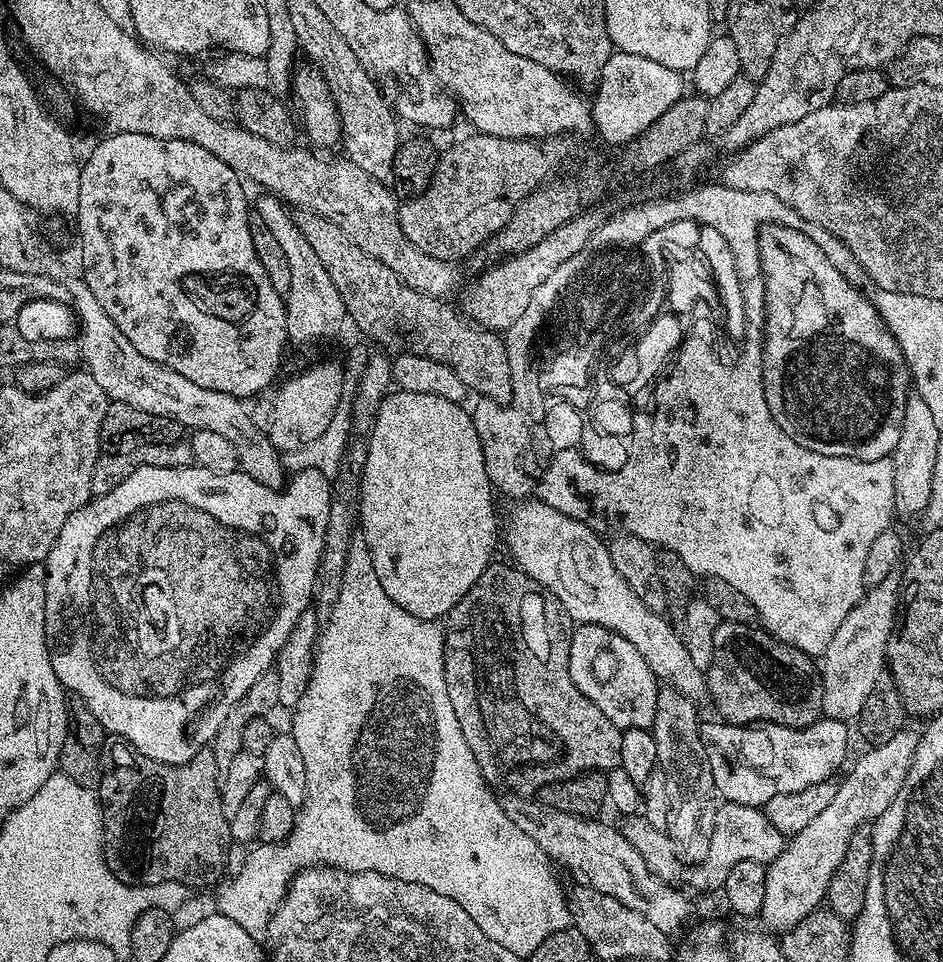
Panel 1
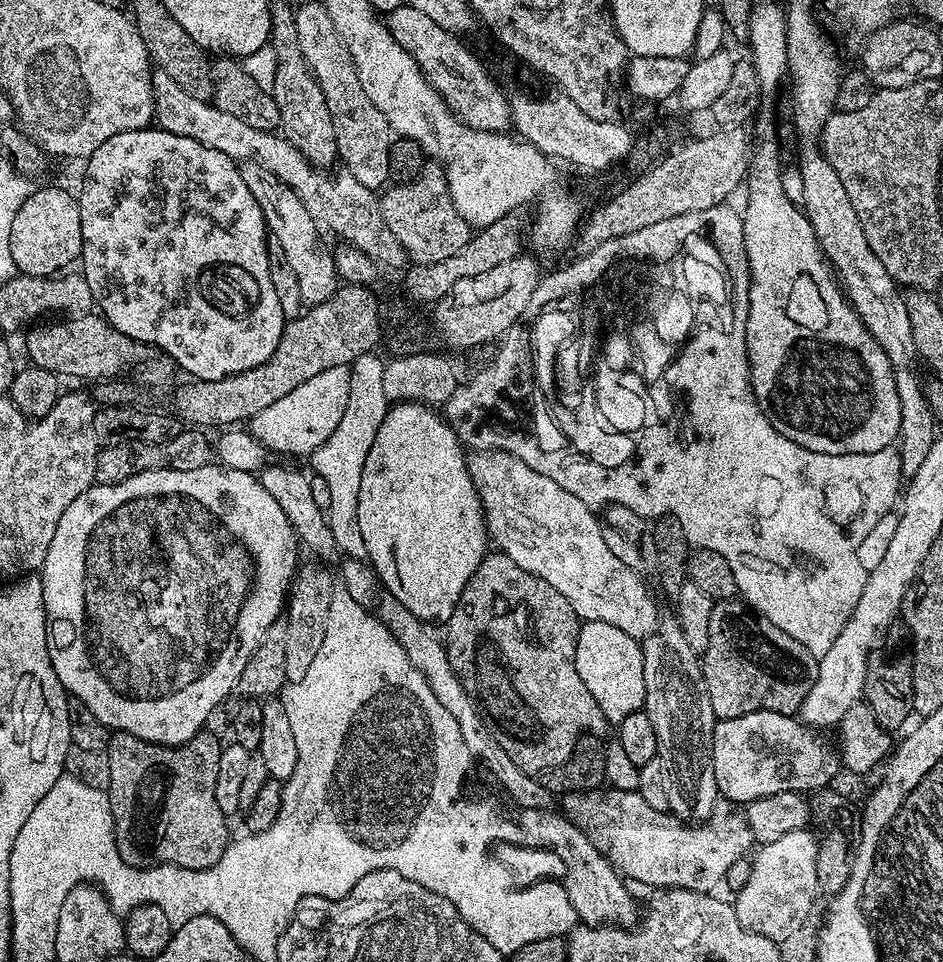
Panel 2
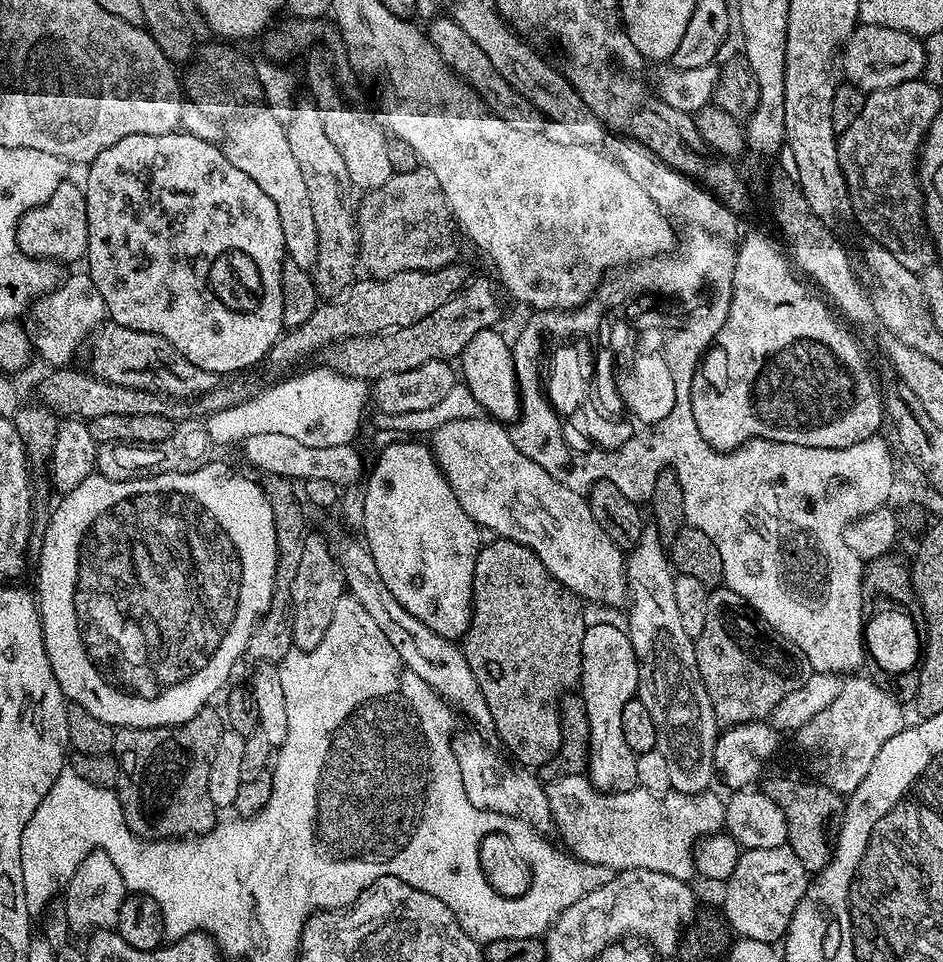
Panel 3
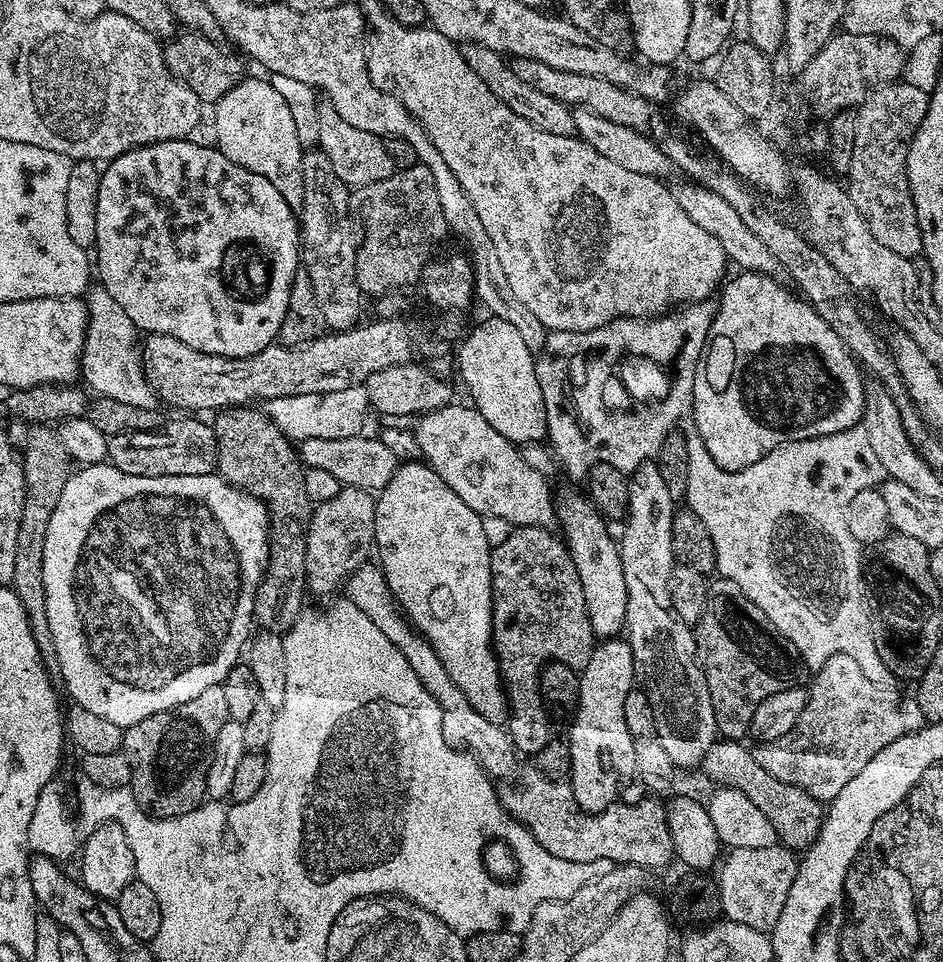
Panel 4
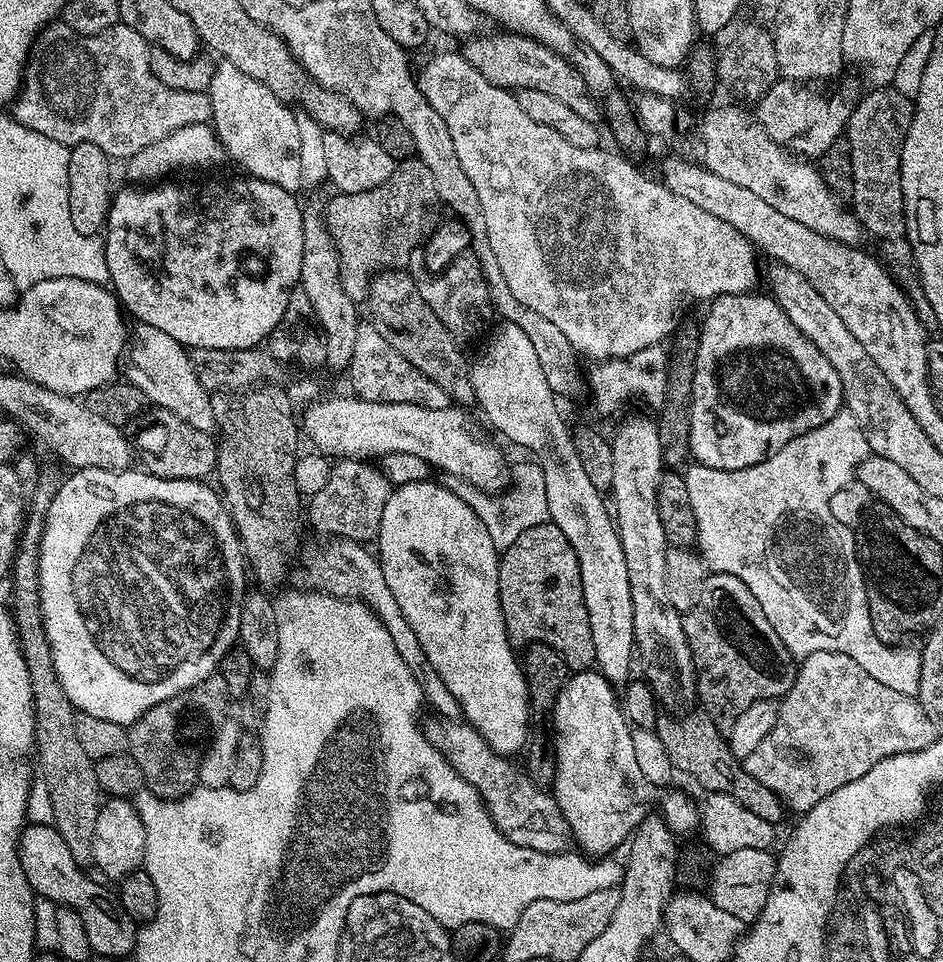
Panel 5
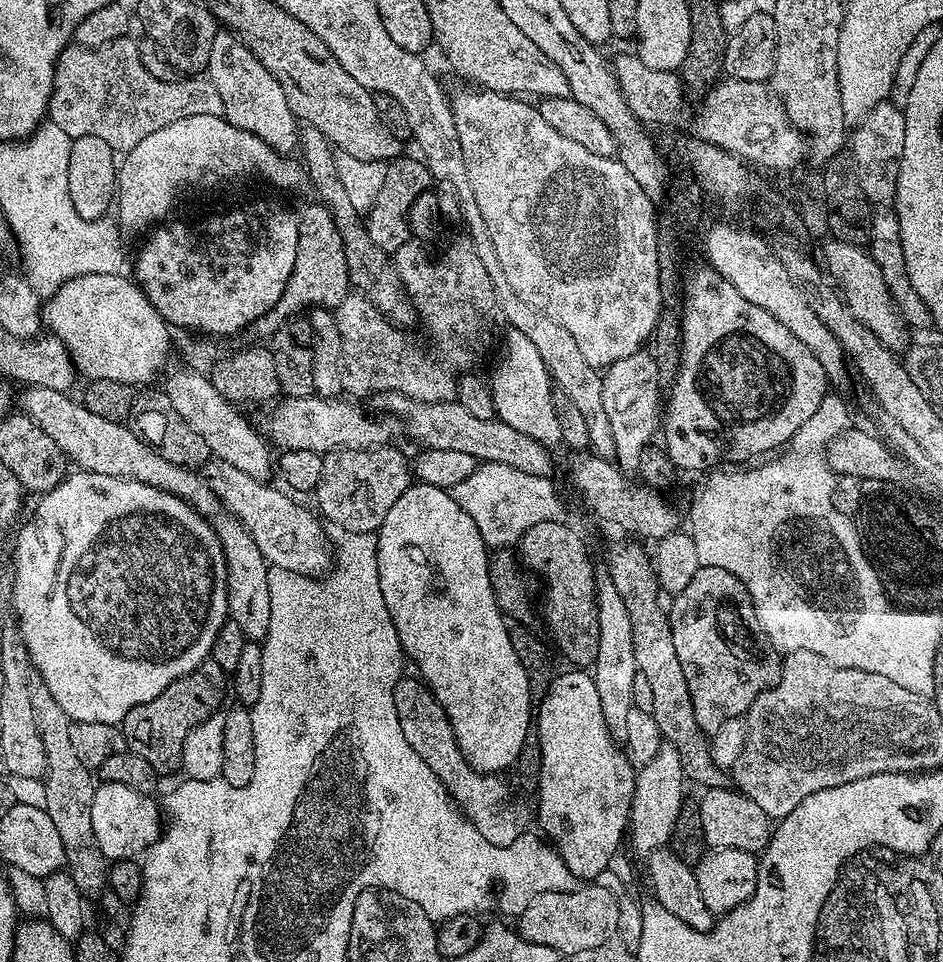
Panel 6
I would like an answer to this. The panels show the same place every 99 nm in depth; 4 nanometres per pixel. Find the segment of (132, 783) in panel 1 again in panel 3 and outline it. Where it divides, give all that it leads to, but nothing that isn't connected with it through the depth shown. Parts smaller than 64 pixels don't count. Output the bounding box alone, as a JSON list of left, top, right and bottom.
[111,706,226,840]

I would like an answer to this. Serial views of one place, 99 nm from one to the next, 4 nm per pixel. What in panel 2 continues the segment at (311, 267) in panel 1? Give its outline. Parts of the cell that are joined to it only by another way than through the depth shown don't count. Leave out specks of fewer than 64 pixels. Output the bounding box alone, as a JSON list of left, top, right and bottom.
[240,163,338,306]

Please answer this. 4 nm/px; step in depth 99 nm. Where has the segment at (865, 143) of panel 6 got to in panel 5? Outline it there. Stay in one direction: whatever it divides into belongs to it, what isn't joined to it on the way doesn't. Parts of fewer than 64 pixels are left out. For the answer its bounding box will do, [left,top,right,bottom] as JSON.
[846,86,914,241]

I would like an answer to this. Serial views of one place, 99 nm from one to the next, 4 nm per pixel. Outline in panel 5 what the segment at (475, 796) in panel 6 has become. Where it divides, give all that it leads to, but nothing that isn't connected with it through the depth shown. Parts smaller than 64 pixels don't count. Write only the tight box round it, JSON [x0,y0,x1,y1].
[422,714,573,854]

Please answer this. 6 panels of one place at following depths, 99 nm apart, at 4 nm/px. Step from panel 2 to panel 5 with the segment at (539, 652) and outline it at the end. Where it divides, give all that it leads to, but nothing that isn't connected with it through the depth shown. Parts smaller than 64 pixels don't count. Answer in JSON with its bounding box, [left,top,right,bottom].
[498,522,595,670]

